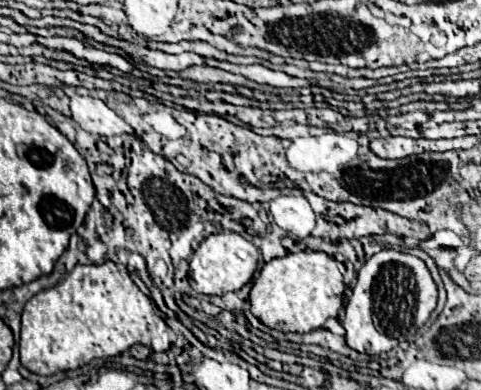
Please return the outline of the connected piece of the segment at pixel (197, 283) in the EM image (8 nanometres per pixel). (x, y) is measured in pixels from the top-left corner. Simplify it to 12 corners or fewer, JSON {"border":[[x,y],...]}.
{"border":[[233,231],[209,235],[189,260],[197,293],[251,281],[259,249]]}

